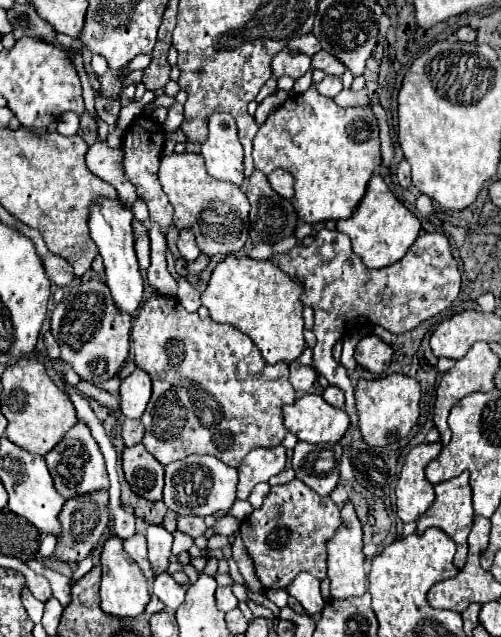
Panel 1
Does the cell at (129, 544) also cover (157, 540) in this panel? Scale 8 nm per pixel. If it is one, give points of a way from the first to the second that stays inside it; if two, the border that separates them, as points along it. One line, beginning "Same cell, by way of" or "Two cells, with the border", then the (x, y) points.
Two cells, with the border (145, 535), (148, 544), (149, 562), (153, 565), (153, 570), (156, 570), (157, 574), (159, 574)

